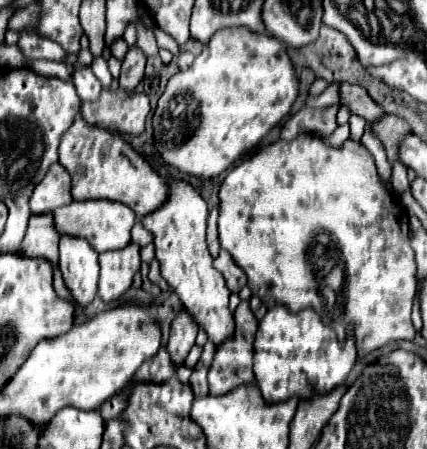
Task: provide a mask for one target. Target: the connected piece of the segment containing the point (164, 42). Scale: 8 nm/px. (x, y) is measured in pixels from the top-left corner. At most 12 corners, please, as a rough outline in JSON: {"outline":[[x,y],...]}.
{"outline":[[162,30],[155,38],[159,48],[179,53],[179,45]]}

